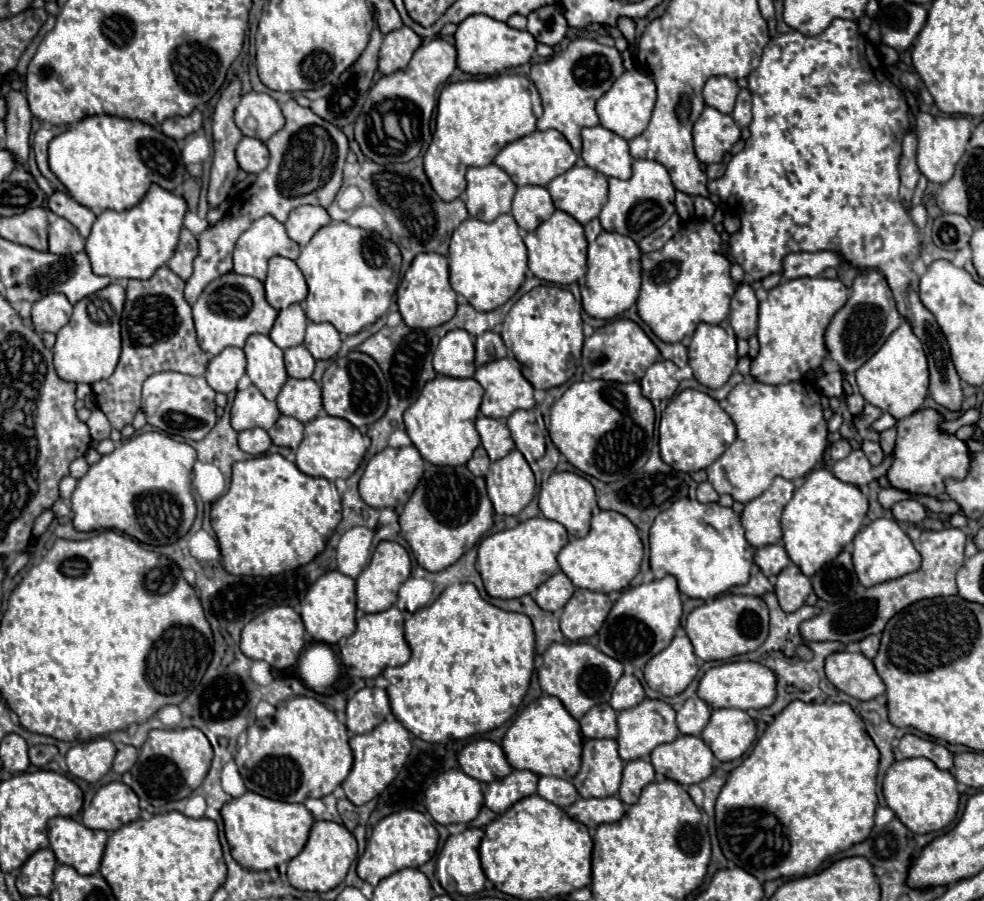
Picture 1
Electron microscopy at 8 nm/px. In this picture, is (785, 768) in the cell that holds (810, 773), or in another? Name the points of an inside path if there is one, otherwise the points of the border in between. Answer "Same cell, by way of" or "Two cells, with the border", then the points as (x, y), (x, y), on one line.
Same cell, by way of (798, 772)

